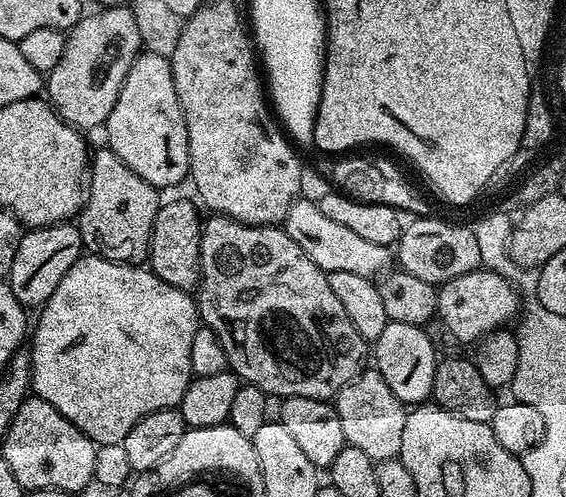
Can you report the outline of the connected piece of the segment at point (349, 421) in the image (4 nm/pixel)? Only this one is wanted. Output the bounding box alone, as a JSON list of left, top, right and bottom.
[332,369,408,462]

